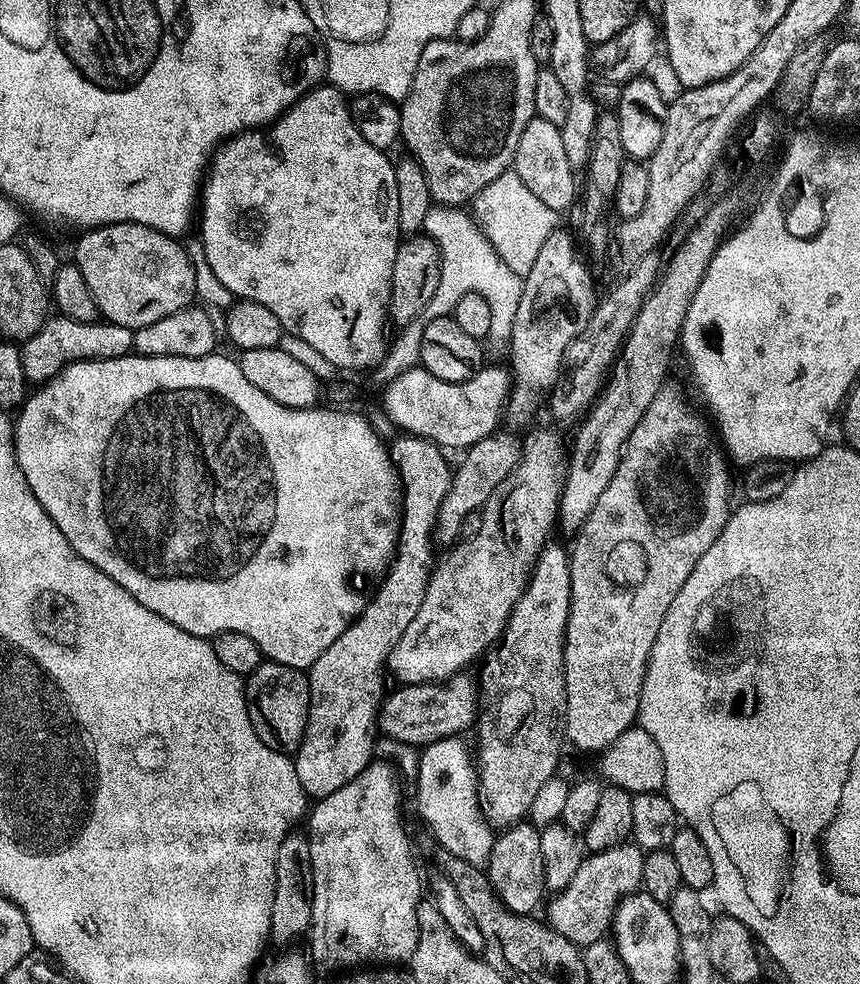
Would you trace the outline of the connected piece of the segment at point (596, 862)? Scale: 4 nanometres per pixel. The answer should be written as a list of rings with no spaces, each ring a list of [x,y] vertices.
[[[635,842],[616,844],[613,848],[585,855],[582,866],[578,866],[578,874],[570,878],[570,886],[566,886],[555,899],[552,924],[556,932],[581,946],[605,939],[616,916],[616,908],[625,897],[641,887],[644,858],[645,853]]]

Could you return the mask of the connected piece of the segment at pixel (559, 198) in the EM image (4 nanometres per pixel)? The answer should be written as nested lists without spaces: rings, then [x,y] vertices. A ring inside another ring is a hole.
[[[537,115],[533,116],[530,122],[526,122],[526,130],[522,130],[522,138],[518,138],[518,150],[512,159],[512,168],[518,174],[518,178],[526,182],[526,187],[545,206],[550,206],[550,210],[564,214],[575,200],[577,203],[578,176],[570,166],[570,158],[566,158],[559,124],[546,122],[546,118]]]

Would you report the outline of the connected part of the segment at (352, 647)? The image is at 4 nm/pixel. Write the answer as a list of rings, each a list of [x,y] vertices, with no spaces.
[[[400,434],[393,444],[390,444],[390,455],[392,464],[396,467],[396,474],[400,478],[400,487],[402,489],[402,507],[400,509],[400,539],[396,541],[396,554],[392,558],[392,565],[388,567],[388,572],[384,575],[383,582],[380,583],[376,593],[368,604],[362,610],[362,614],[356,617],[346,630],[342,630],[342,634],[338,634],[338,638],[334,638],[334,642],[330,642],[328,649],[312,663],[312,667],[307,669],[308,685],[310,686],[310,706],[308,707],[308,721],[306,722],[306,734],[302,738],[300,748],[294,753],[296,761],[296,769],[298,770],[299,781],[302,782],[302,788],[306,795],[313,801],[326,798],[326,794],[334,794],[338,790],[342,790],[342,786],[346,786],[346,782],[350,782],[354,778],[358,778],[358,774],[362,774],[362,770],[367,764],[373,763],[372,756],[372,739],[378,736],[378,717],[380,715],[380,703],[384,701],[386,695],[386,687],[384,688],[384,676],[386,677],[386,669],[388,667],[388,656],[394,650],[394,646],[398,642],[398,638],[402,638],[402,630],[406,630],[406,626],[410,626],[410,622],[414,622],[414,614],[418,614],[418,609],[422,607],[422,598],[426,598],[426,586],[428,579],[432,576],[434,567],[434,559],[432,560],[432,540],[434,544],[434,533],[436,531],[436,519],[438,512],[442,506],[442,500],[446,498],[446,494],[450,490],[452,476],[454,473],[453,465],[448,465],[445,449],[433,440],[427,440],[422,436],[411,436],[409,434]]]

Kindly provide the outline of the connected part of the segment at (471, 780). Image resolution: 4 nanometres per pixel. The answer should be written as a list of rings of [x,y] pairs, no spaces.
[[[447,736],[433,744],[423,745],[417,766],[414,805],[439,847],[474,866],[484,868],[490,858],[494,829],[485,820],[478,798],[478,768],[473,753],[460,736]]]

